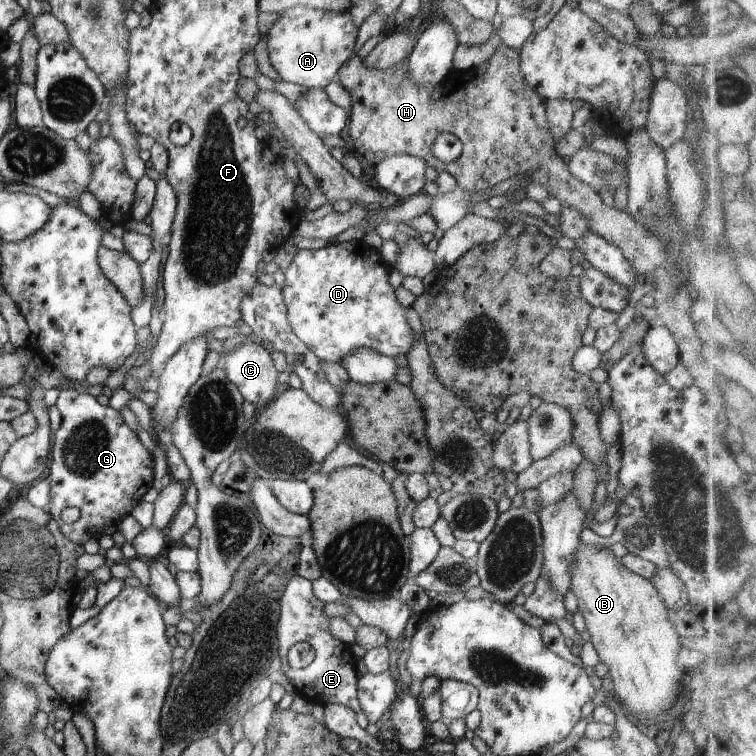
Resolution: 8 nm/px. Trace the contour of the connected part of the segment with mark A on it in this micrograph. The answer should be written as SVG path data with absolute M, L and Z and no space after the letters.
M297 6L280 14L266 34L270 64L282 81L305 89L323 89L337 80L339 68L351 58L359 26L348 11L332 12Z

